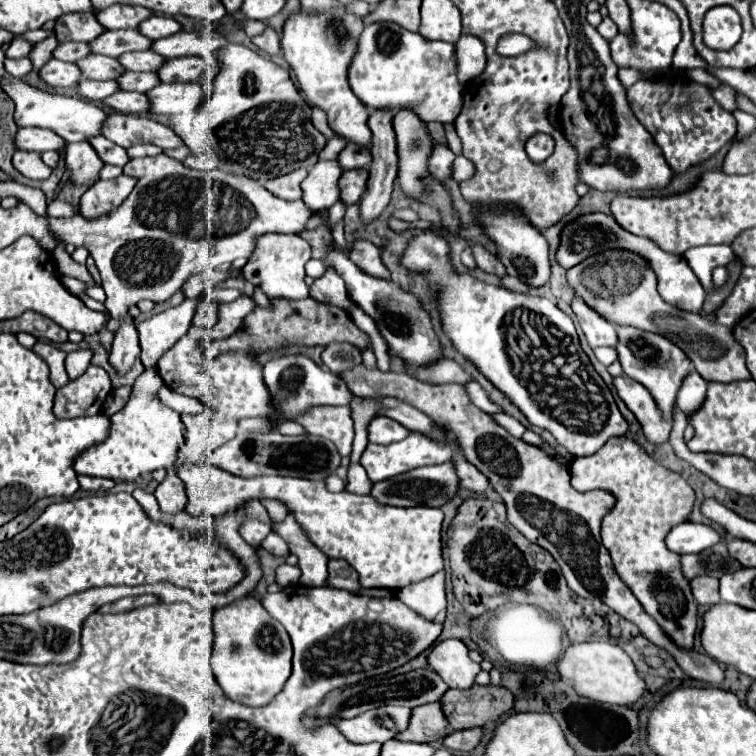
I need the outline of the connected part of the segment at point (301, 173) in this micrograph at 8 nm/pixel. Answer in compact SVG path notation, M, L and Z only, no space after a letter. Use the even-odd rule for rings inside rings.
M297 170L297 172L291 172L287 176L279 176L279 178L273 178L273 180L267 180L265 182L265 188L279 196L279 198L285 198L285 200L299 200L301 198L301 182L303 178L307 176L307 170Z

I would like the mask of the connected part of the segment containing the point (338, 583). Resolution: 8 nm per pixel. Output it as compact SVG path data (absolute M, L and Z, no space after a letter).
M329 560L329 584L335 588L343 588L349 592L357 592L359 580L357 580L357 572L345 562L345 560Z

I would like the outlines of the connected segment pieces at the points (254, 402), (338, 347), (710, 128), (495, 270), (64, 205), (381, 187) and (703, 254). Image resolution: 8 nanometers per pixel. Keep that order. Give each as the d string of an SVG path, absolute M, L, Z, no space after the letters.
M243 296L243 298L229 302L229 304L221 304L219 306L219 322L211 330L191 328L159 360L157 370L159 370L159 376L163 378L165 386L169 386L171 390L175 390L183 396L197 398L199 402L203 402L209 408L205 422L199 422L199 424L187 422L185 424L183 448L177 452L177 464L187 464L191 460L191 454L199 454L199 450L207 448L207 442L215 442L215 448L217 448L223 442L231 440L231 436L235 436L235 426L239 424L241 418L273 416L275 414L275 408L271 406L271 396L263 384L263 374L261 374L263 366L257 362L255 356L251 356L247 352L237 352L237 354L229 352L229 354L223 354L221 358L217 358L215 362L207 362L203 358L203 352L199 346L203 338L219 340L219 338L231 336L231 332L237 332L243 324L243 318L253 308L255 308L255 302L249 296Z
M335 342L325 346L321 360L331 372L339 374L345 368L351 368L361 362L361 350L353 348L353 344L347 344L347 342Z
M639 80L627 90L627 96L635 116L651 132L673 172L685 172L711 158L737 132L735 116L717 104L711 88L693 80Z
M473 246L473 254L475 254L475 260L477 260L477 266L479 266L483 272L495 274L495 276L499 276L499 278L507 276L507 270L505 270L505 266L499 262L499 258L493 256L493 254L489 254L483 246Z
M53 200L51 204L49 204L49 208L47 208L47 214L49 216L55 216L55 218L59 218L59 216L73 216L73 214L79 214L79 206L73 206L73 204L69 204L69 202L63 202L63 200Z
M375 110L369 116L369 128L373 132L373 146L371 146L371 154L373 154L373 162L369 166L369 182L367 182L367 192L361 198L361 218L363 222L371 222L375 220L385 206L389 204L391 198L391 190L393 190L393 182L395 182L395 172L397 172L397 140L395 140L395 132L393 132L393 112L389 110Z
M697 246L685 252L685 260L701 280L707 292L715 290L715 284L711 282L711 274L717 266L727 266L735 254L731 252L731 246Z

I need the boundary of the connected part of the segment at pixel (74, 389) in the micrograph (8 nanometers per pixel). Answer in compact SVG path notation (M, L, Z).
M89 366L79 378L57 390L53 412L59 418L77 418L99 414L111 392L109 374L99 366Z

